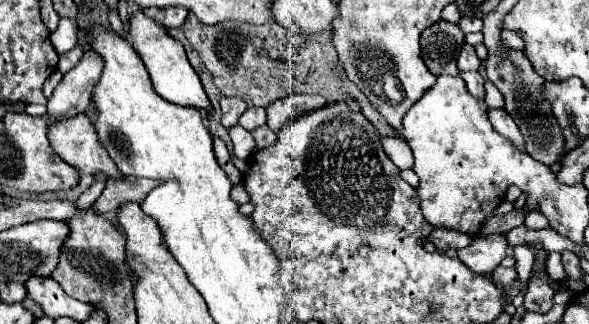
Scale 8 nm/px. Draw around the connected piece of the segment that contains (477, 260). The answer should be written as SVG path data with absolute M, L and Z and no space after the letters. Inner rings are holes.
M474 237L466 249L458 249L458 259L478 275L492 275L492 271L506 257L506 239L498 237Z

